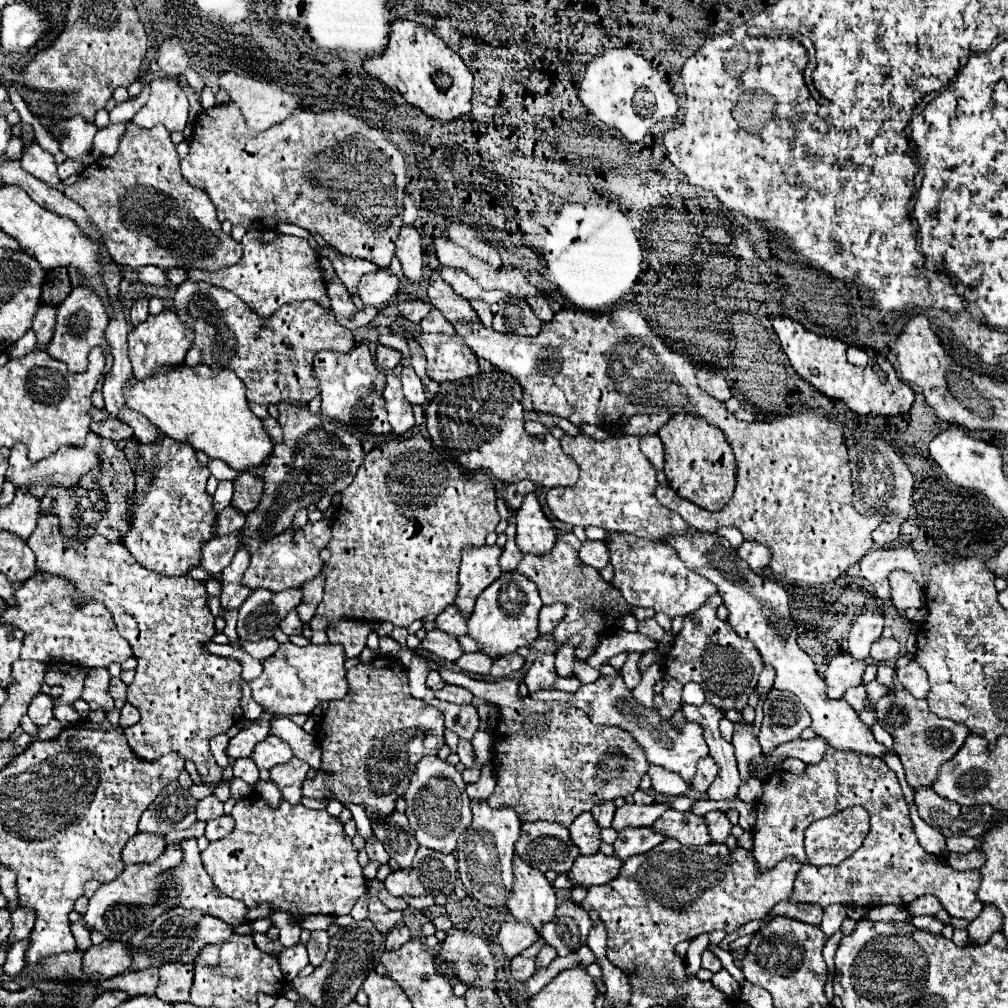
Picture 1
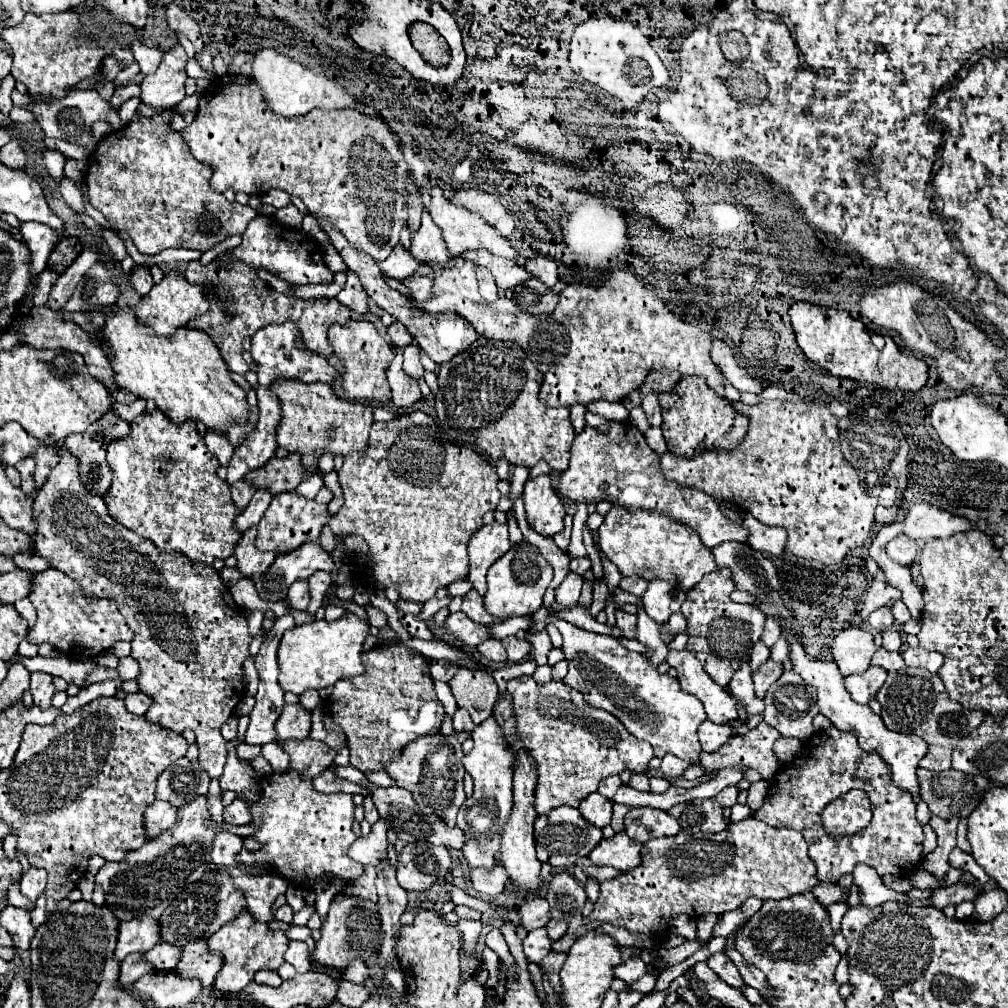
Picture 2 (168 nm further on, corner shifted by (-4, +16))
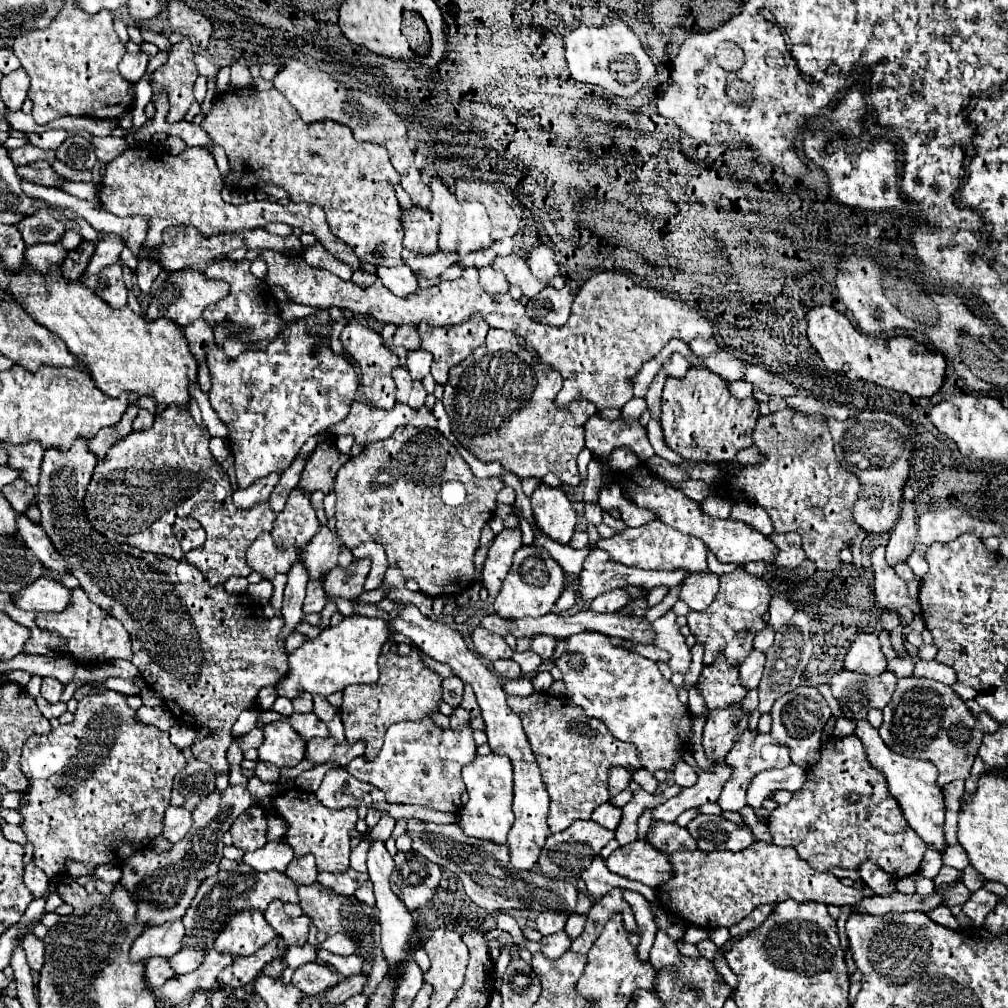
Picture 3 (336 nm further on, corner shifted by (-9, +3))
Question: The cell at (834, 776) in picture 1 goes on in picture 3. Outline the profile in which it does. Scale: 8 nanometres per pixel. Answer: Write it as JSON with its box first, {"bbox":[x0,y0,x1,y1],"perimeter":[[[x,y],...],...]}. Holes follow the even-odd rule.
{"bbox":[768,735,926,881],"perimeter":[[[848,735],[842,739],[836,737],[826,739],[820,755],[822,755],[820,761],[808,769],[806,773],[808,779],[804,787],[792,795],[788,805],[776,807],[768,815],[768,829],[772,833],[772,841],[782,847],[784,845],[796,847],[800,857],[806,859],[818,871],[830,871],[834,867],[858,869],[864,861],[872,861],[880,869],[884,869],[892,881],[916,873],[920,869],[926,845],[918,837],[918,833],[904,821],[904,815],[900,813],[900,805],[896,805],[896,799],[888,793],[884,775],[868,763],[860,739],[856,735]],[[854,793],[860,799],[850,803],[848,795]]]}

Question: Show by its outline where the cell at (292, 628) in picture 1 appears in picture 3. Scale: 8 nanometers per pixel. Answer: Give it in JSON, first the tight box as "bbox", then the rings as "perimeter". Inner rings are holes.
{"bbox":[302,581,326,615],"perimeter":[[[310,581],[308,587],[306,587],[306,599],[304,599],[304,607],[302,611],[306,615],[310,613],[320,613],[326,605],[326,595],[324,595],[324,589],[322,589],[322,583],[320,581]]]}

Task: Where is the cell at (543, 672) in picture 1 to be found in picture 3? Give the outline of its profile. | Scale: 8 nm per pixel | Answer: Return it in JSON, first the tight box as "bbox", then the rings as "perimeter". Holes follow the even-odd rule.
{"bbox":[518,635,556,661],"perimeter":[[[538,635],[538,637],[524,637],[524,639],[518,639],[518,651],[520,649],[530,649],[534,653],[538,653],[544,661],[548,661],[554,653],[554,647],[556,647],[556,639],[554,637],[548,637],[548,635]]]}

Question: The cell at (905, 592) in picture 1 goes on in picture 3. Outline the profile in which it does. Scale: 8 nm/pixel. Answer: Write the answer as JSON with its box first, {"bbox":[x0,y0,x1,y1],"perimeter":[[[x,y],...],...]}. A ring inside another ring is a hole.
{"bbox":[886,501,916,567],"perimeter":[[[904,501],[900,521],[892,529],[890,543],[886,545],[888,565],[896,567],[898,563],[906,563],[914,551],[914,543],[916,543],[916,513],[914,513],[914,505]]]}

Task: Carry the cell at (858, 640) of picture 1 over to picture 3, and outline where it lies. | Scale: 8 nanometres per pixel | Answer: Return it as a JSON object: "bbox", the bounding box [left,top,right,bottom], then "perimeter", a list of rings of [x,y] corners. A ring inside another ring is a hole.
{"bbox":[872,547,920,613],"perimeter":[[[876,547],[872,551],[872,569],[874,569],[874,593],[876,601],[882,609],[896,611],[900,607],[910,607],[914,613],[920,611],[920,605],[908,597],[904,581],[896,575],[892,567],[888,567],[884,559],[884,547]]]}

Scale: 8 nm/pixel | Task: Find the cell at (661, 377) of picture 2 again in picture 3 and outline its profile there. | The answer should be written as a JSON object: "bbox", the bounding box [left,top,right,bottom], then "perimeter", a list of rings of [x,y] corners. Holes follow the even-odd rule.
{"bbox":[662,353,690,379],"perimeter":[[[674,353],[672,357],[668,357],[668,359],[664,361],[662,369],[666,371],[666,375],[680,379],[680,377],[684,377],[684,373],[690,369],[690,365],[688,365],[688,361],[686,361],[680,353]]]}

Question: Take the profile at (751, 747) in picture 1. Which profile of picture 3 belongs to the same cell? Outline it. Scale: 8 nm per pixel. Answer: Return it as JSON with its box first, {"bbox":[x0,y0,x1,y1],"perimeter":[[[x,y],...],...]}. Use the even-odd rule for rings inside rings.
{"bbox":[738,651,764,691],"perimeter":[[[752,651],[746,659],[744,659],[744,663],[738,667],[740,669],[740,681],[742,681],[742,685],[748,689],[748,691],[752,691],[752,689],[756,689],[758,687],[758,683],[760,683],[760,677],[762,677],[762,671],[764,671],[764,653],[760,653],[760,651]]]}

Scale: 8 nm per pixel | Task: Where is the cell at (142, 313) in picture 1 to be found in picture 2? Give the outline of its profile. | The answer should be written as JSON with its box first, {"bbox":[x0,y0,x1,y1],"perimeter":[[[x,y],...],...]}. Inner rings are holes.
{"bbox":[131,266,153,296],"perimeter":[[[135,266],[133,268],[133,274],[131,274],[131,282],[133,282],[135,290],[141,296],[145,296],[151,290],[151,286],[153,286],[153,278],[151,278],[149,268],[147,266]]]}

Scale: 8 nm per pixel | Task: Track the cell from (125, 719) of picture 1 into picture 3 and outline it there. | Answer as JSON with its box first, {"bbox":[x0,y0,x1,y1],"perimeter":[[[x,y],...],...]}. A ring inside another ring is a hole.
{"bbox":[136,705,176,731],"perimeter":[[[142,705],[136,711],[136,717],[140,723],[148,723],[148,725],[154,725],[164,731],[168,731],[176,723],[176,719],[172,717],[172,713],[166,707],[144,707]]]}

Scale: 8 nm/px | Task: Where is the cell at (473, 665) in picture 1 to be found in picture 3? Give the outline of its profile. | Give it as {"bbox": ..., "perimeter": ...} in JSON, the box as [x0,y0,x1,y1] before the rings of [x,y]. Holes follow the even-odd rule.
{"bbox":[492,659,522,679],"perimeter":[[[512,659],[494,661],[492,667],[494,667],[494,671],[496,671],[500,677],[504,677],[504,679],[518,679],[518,677],[522,675],[520,665],[516,665],[516,661],[512,661]]]}

